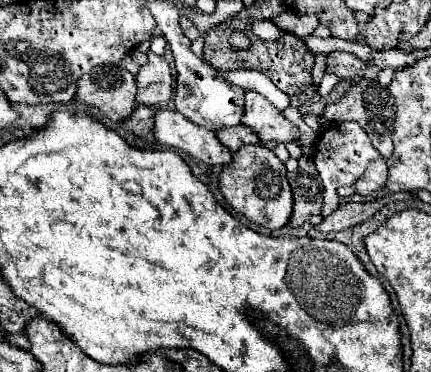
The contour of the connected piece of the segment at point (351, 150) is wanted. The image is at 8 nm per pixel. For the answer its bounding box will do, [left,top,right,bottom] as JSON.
[314,121,378,215]

